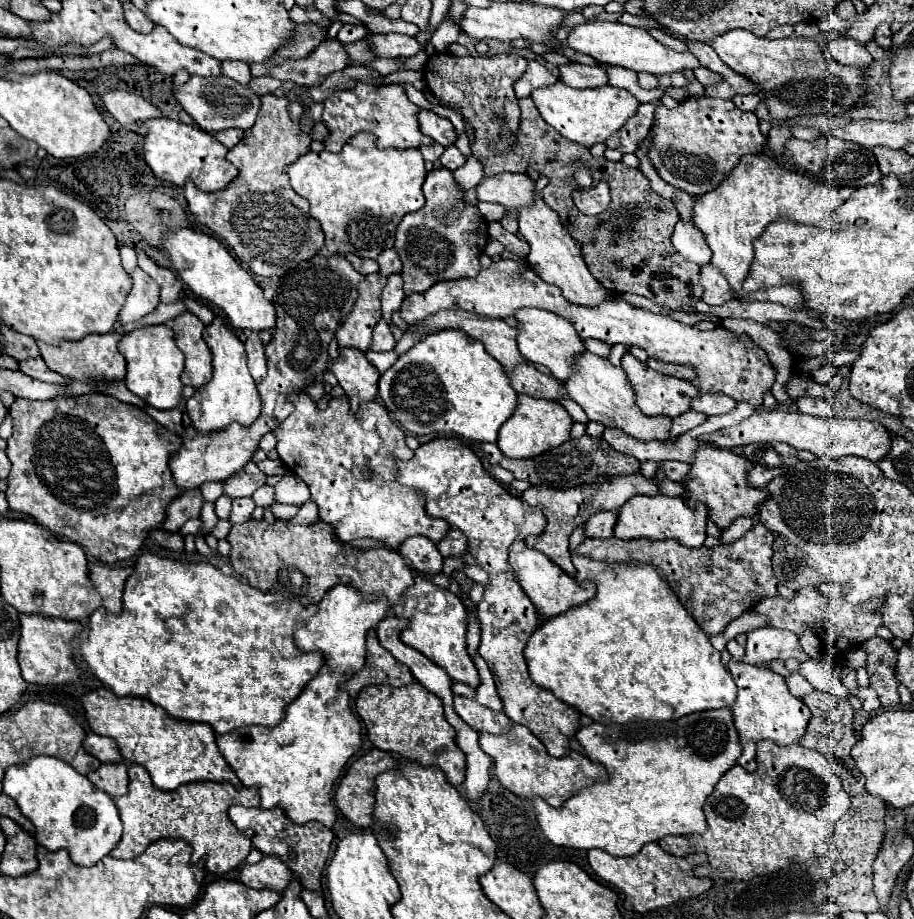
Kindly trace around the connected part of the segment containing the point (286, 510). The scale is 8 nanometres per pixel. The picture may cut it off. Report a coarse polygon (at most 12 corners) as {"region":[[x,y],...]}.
{"region":[[274,502],[270,508],[274,516],[291,519],[299,506]]}

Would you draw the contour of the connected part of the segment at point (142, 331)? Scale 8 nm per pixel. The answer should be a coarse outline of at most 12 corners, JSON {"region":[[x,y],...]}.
{"region":[[167,326],[123,334],[125,384],[159,410],[183,402],[183,354]]}

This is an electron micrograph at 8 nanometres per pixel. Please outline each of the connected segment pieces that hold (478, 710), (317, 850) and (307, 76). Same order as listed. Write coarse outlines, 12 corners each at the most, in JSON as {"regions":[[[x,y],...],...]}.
{"regions":[[[455,694],[455,712],[475,730],[503,734],[505,712]],[[231,806],[253,846],[277,854],[309,892],[321,892],[333,832],[299,826],[281,808]],[[339,40],[309,56],[275,64],[249,64],[253,77],[319,84],[349,60]]]}

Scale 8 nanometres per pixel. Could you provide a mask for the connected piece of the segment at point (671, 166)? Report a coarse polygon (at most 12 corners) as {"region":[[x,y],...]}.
{"region":[[731,100],[655,108],[647,152],[693,196],[719,186],[765,136]]}

